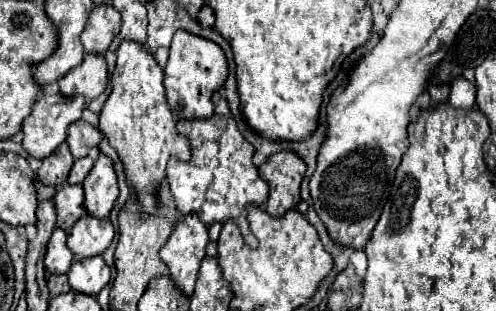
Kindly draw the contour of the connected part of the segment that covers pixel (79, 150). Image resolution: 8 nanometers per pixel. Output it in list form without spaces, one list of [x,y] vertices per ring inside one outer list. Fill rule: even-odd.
[[[78,120],[76,124],[68,126],[68,136],[66,136],[66,144],[70,146],[70,154],[74,158],[84,158],[88,156],[90,148],[98,146],[102,140],[102,134],[98,128],[90,126],[84,120]]]

